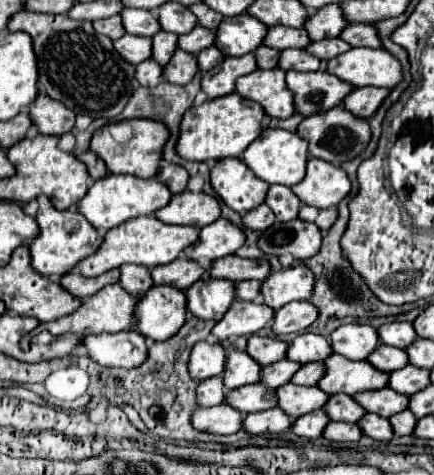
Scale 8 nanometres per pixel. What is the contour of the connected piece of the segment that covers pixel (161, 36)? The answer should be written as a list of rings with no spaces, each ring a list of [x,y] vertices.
[[[164,30],[154,34],[152,36],[152,58],[158,64],[164,66],[176,50],[176,40],[178,40],[176,34],[170,34],[170,32],[164,32]]]

